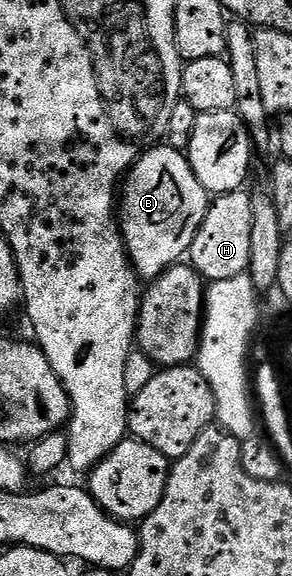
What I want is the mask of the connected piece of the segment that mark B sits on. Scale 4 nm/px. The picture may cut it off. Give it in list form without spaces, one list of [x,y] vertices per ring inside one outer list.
[[[153,145],[137,159],[136,164],[132,166],[132,170],[128,172],[122,183],[122,194],[118,199],[118,222],[120,225],[120,233],[124,236],[124,246],[128,249],[128,258],[132,260],[132,266],[136,268],[137,276],[146,277],[145,280],[151,281],[160,275],[169,267],[177,266],[187,256],[190,245],[194,241],[194,237],[198,233],[198,229],[202,225],[202,221],[208,212],[210,196],[207,189],[198,181],[198,177],[194,177],[194,169],[188,164],[188,156],[183,151],[176,151],[173,147],[167,145]]]

